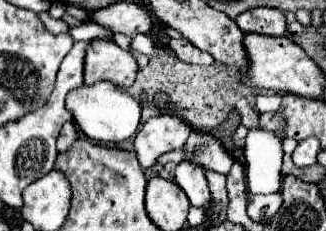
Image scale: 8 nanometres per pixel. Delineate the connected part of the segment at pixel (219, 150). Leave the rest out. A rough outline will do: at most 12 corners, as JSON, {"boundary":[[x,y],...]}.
{"boundary":[[192,131],[186,161],[228,173],[234,157],[210,133]]}

